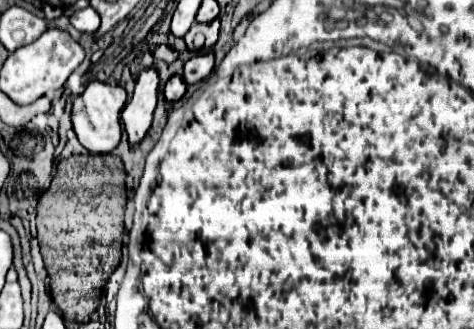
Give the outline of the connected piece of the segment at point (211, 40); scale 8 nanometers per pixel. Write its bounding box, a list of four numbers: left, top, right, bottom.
[185,19,219,51]

